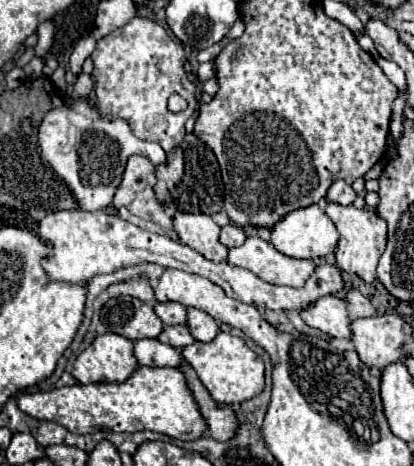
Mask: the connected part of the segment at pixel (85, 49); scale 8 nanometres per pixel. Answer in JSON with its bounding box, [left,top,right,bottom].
[70,35,96,73]

